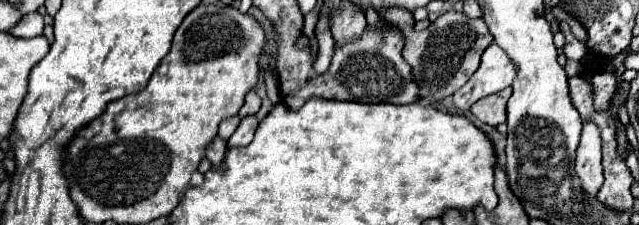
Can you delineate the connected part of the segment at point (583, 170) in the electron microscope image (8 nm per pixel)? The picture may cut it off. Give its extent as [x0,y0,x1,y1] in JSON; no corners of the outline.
[575,123,603,197]

